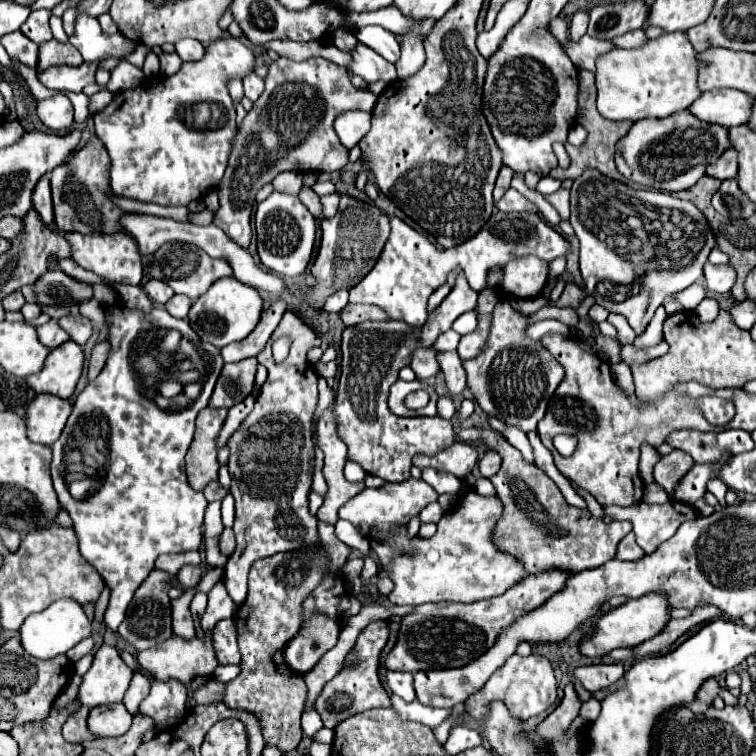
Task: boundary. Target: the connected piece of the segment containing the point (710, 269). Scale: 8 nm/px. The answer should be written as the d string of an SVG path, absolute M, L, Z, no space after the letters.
M704 265L706 289L710 293L728 293L736 281L736 271L730 265Z

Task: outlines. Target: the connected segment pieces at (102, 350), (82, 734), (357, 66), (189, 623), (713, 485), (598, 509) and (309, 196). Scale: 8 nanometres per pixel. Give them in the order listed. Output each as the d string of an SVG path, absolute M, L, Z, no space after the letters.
M100 341L96 343L94 351L92 351L92 357L90 357L90 363L88 363L88 379L96 379L98 373L104 369L106 365L106 359L108 359L108 351L110 351L110 343L108 341Z
M80 709L78 713L68 717L68 721L62 727L62 735L64 735L66 741L84 743L84 741L94 739L94 735L90 733L90 729L86 725L86 717L88 717L88 709Z
M358 43L356 49L352 51L352 57L354 57L352 73L366 79L366 83L374 83L374 81L390 83L396 79L396 67L392 63L388 63L386 59L382 59L370 47Z
M199 587L184 591L178 599L172 599L172 627L174 627L174 633L184 639L192 639L196 633L190 612L190 603L197 591L199 591Z
M708 481L708 491L720 501L720 507L724 507L726 505L726 501L724 501L724 495L726 495L726 485L722 483L722 481Z
M570 482L572 487L576 490L576 492L584 498L587 503L587 509L590 513L597 519L603 519L603 508L602 506L596 501L596 499L588 493L586 490L578 487L575 483Z
M302 187L302 191L300 191L300 201L308 207L308 211L310 211L316 219L322 219L322 203L320 203L320 197L318 197L310 187Z

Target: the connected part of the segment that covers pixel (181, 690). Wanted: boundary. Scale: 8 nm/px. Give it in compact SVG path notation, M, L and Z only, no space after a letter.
M152 681L150 695L140 703L140 713L152 717L156 727L178 723L186 715L186 687L180 681Z

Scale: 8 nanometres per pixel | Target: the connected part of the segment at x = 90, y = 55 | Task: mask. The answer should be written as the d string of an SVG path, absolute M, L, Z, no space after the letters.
M80 15L76 19L74 35L70 37L70 43L80 51L86 63L102 61L102 59L122 59L134 50L134 41L122 37L122 33L108 35L102 31L96 17Z

